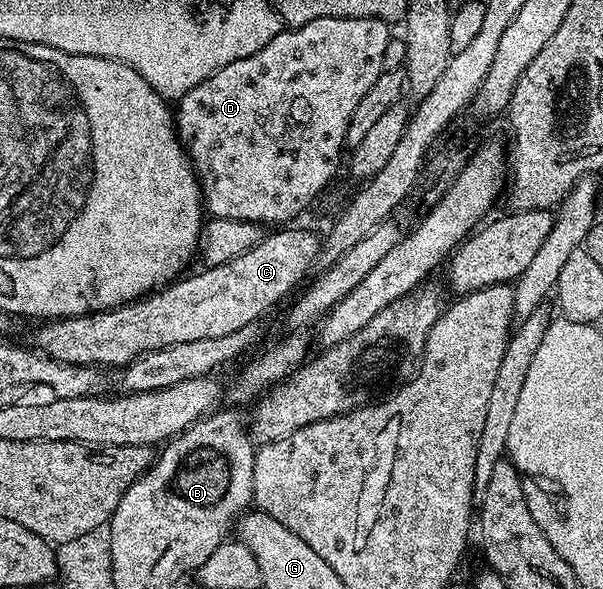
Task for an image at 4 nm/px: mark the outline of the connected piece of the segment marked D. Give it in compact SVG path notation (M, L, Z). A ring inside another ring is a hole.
M323 16L306 22L300 28L289 28L288 31L270 38L262 50L254 50L246 58L238 58L238 62L230 62L230 66L222 66L210 78L206 78L194 90L181 96L174 108L176 131L181 144L186 146L186 151L196 170L196 179L200 181L200 190L204 194L204 207L209 217L234 218L242 222L254 222L261 226L284 226L295 218L299 212L304 212L316 200L316 195L327 186L336 172L336 167L341 167L342 157L346 152L344 139L346 130L350 126L350 118L354 118L354 109L358 102L362 102L362 94L374 86L380 73L384 71L382 53L386 50L386 42L390 39L389 25L383 20L375 18L334 18Z

